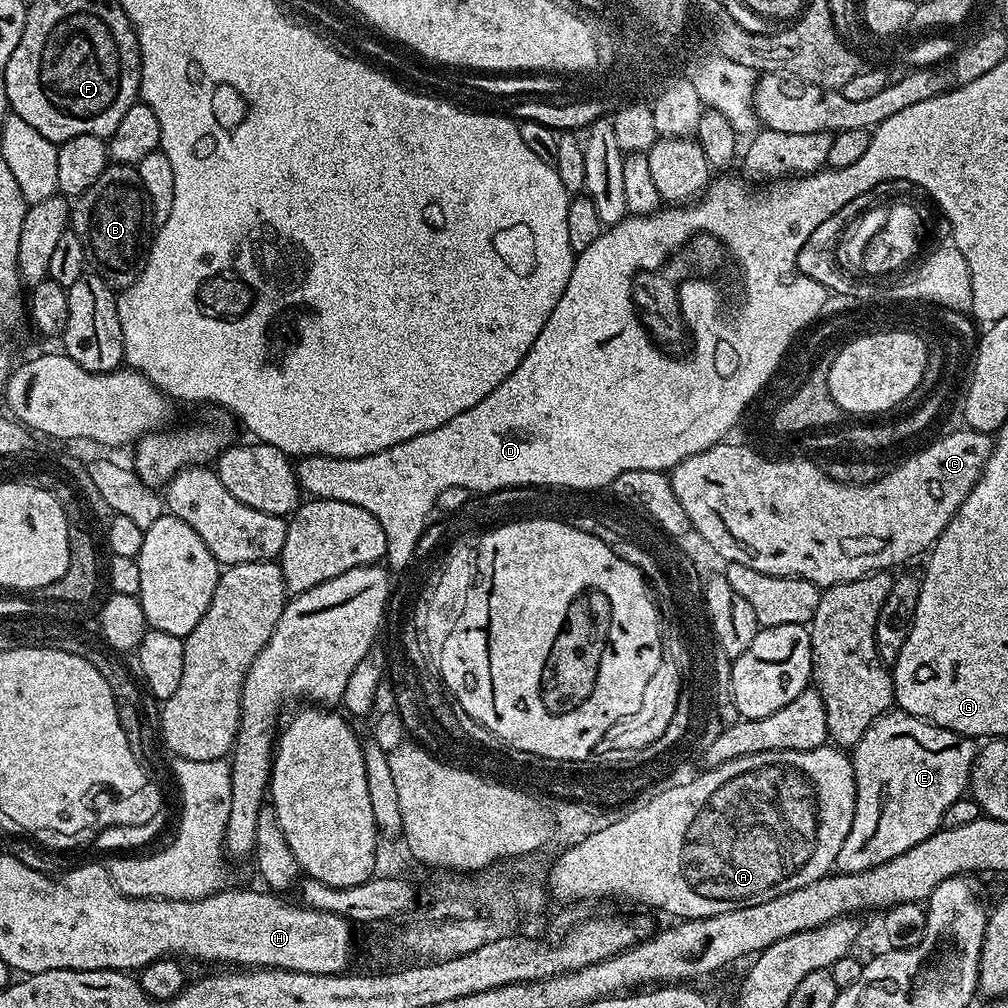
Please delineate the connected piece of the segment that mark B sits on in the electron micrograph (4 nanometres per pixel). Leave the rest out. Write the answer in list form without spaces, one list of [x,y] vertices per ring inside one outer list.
[[[109,163],[108,168],[86,190],[82,195],[75,197],[70,208],[70,228],[78,234],[86,253],[86,260],[94,267],[95,275],[102,277],[106,286],[110,286],[112,291],[119,294],[125,292],[140,277],[140,272],[144,268],[146,259],[146,241],[149,239],[148,228],[150,229],[150,208],[146,203],[144,195],[144,183],[140,177],[139,167],[130,164]]]

